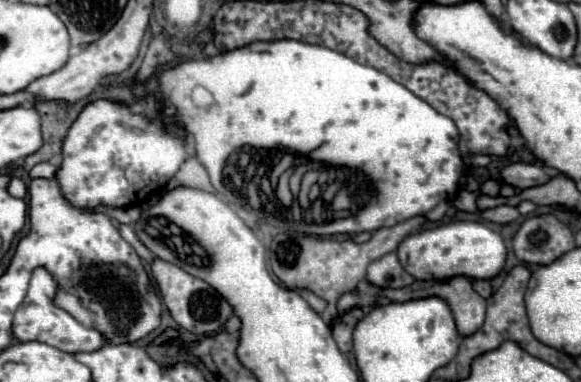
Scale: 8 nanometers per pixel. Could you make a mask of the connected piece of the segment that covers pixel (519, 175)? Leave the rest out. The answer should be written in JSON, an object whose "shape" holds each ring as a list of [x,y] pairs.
{"shape":[[[513,163],[513,165],[507,165],[501,171],[501,177],[511,187],[521,187],[521,189],[537,187],[537,185],[543,185],[551,179],[545,165],[541,165],[541,163]]]}

